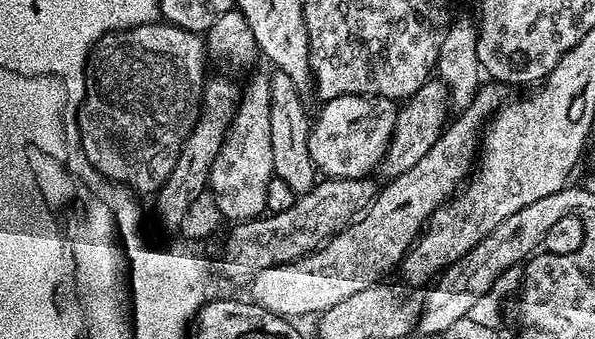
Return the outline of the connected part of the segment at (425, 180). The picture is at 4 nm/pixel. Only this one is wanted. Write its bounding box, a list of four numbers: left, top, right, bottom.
[249,84,503,319]

